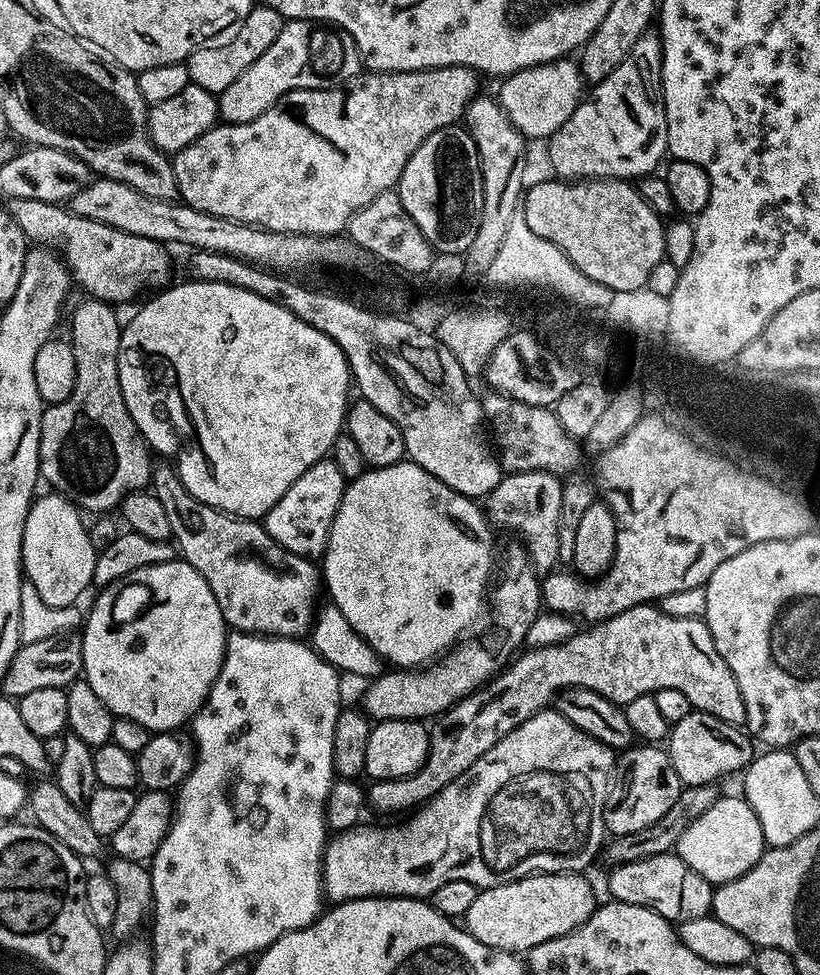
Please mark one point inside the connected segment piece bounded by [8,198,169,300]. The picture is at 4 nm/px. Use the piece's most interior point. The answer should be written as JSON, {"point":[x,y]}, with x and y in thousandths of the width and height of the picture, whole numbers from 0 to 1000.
{"point":[115,259]}

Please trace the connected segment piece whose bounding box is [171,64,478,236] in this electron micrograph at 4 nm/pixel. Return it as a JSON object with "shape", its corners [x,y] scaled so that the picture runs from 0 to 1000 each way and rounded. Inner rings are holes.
{"shape":[[[562,66],[544,68],[543,70],[518,70],[511,74],[461,74],[444,72],[429,79],[418,88],[401,88],[398,90],[365,90],[352,94],[349,107],[356,110],[356,115],[348,109],[338,109],[324,113],[315,121],[294,127],[265,126],[239,143],[221,156],[213,157],[209,165],[218,193],[218,204],[237,215],[250,217],[266,224],[288,226],[291,230],[306,230],[329,236],[330,238],[357,238],[361,242],[410,242],[423,235],[427,224],[437,215],[441,215],[461,199],[477,197],[488,188],[490,174],[495,174],[495,166],[515,150],[524,137],[540,131],[550,131],[567,118],[571,108],[582,97],[582,75],[574,70],[566,70]]]}

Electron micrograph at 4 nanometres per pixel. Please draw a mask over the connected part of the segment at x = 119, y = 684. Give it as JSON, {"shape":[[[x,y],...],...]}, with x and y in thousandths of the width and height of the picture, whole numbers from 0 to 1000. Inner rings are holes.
{"shape":[[[211,572],[200,578],[184,578],[173,585],[163,585],[159,589],[154,589],[148,595],[126,600],[121,607],[122,612],[113,617],[112,625],[106,625],[105,635],[100,640],[100,647],[102,646],[102,654],[100,654],[101,696],[106,697],[109,704],[115,708],[115,712],[120,712],[120,716],[124,716],[127,723],[137,729],[138,735],[159,736],[163,741],[178,745],[182,752],[210,751],[218,743],[226,742],[224,744],[228,744],[239,731],[250,725],[254,710],[261,704],[268,686],[273,683],[276,641],[271,634],[271,626],[266,622],[266,613],[261,613],[261,605],[256,605],[251,593],[246,593],[246,589],[241,589],[241,585],[237,585],[237,581],[232,581],[228,574]]]}

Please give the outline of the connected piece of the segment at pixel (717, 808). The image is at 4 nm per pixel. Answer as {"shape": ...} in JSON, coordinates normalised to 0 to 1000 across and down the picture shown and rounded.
{"shape":[[[883,814],[870,822],[860,833],[839,844],[822,871],[823,877],[829,878],[841,892],[856,896],[870,909],[888,907],[910,896],[934,873],[929,847],[920,831],[911,821],[898,816]]]}

